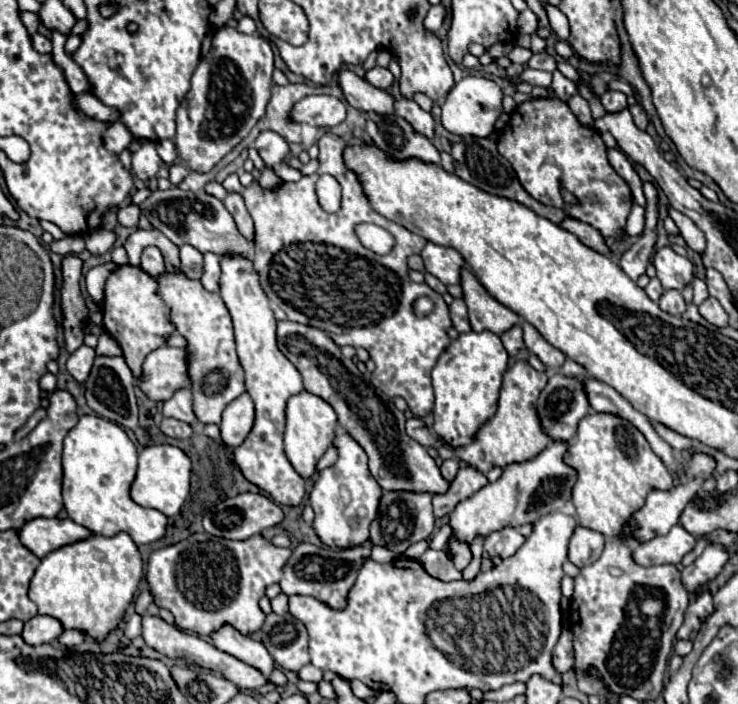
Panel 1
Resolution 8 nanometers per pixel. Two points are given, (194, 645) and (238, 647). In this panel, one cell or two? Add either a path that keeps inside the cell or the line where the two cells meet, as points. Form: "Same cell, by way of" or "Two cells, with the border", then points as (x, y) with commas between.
Two cells, with the border (210, 639), (211, 643), (218, 650), (227, 652), (234, 656), (234, 658), (238, 658), (238, 660), (253, 666), (267, 679)

